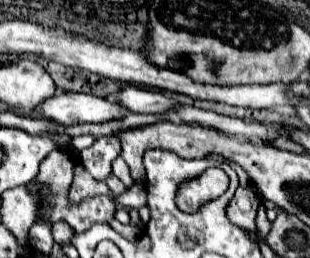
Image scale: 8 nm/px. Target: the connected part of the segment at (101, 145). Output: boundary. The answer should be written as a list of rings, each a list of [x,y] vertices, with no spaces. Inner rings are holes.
[[[116,135],[102,137],[92,147],[80,151],[82,167],[86,167],[86,171],[90,171],[90,175],[96,181],[104,181],[112,173],[110,163],[118,155],[120,155],[120,139]]]

